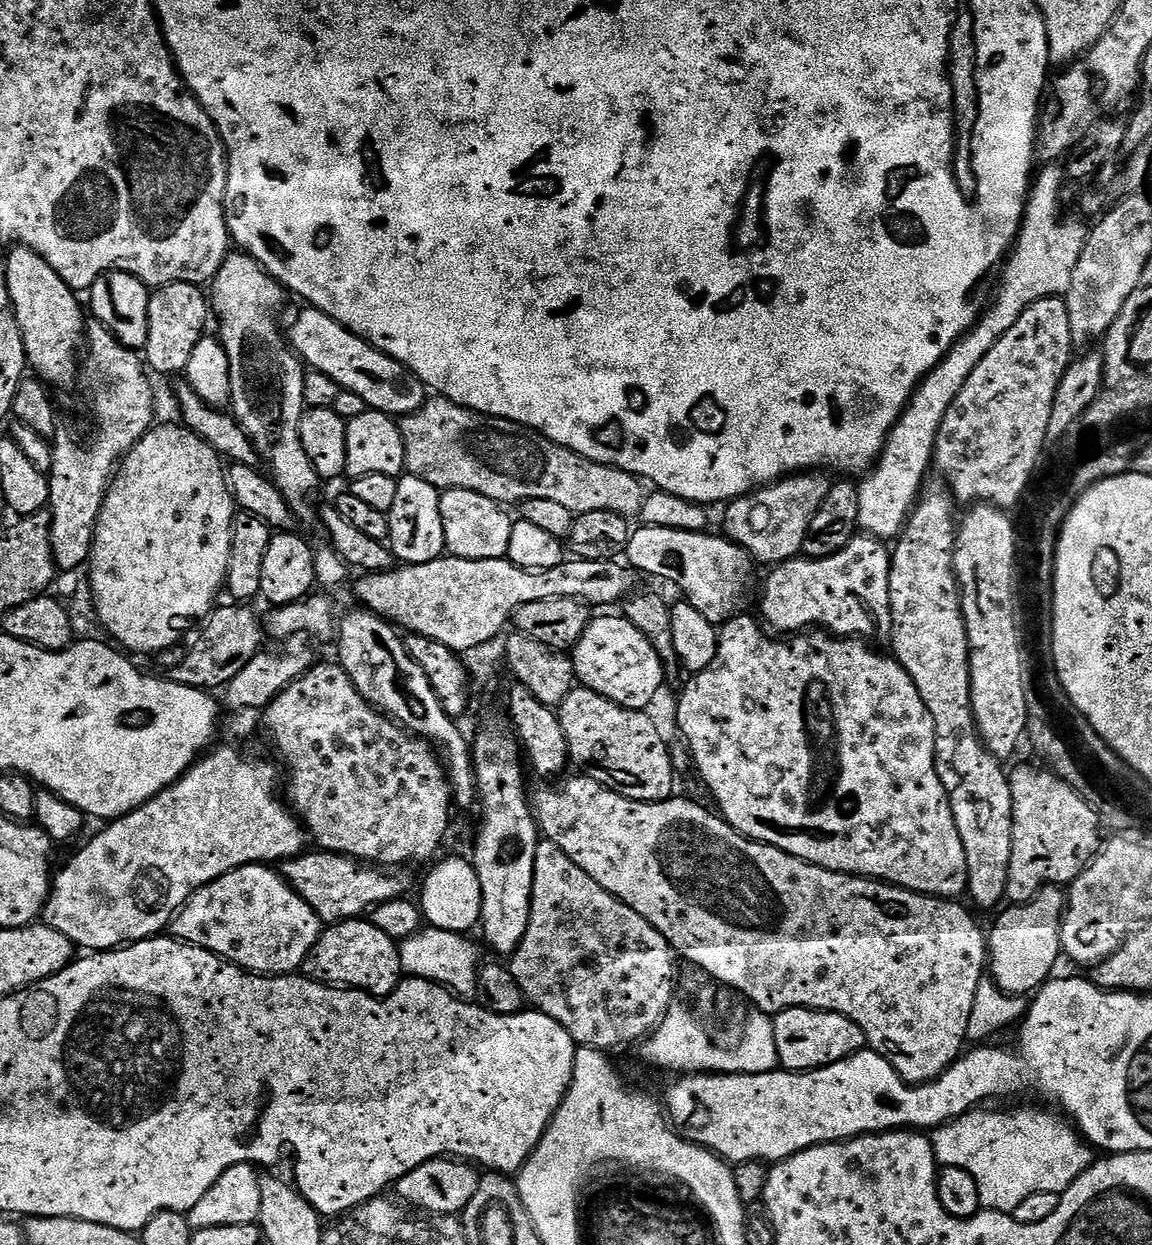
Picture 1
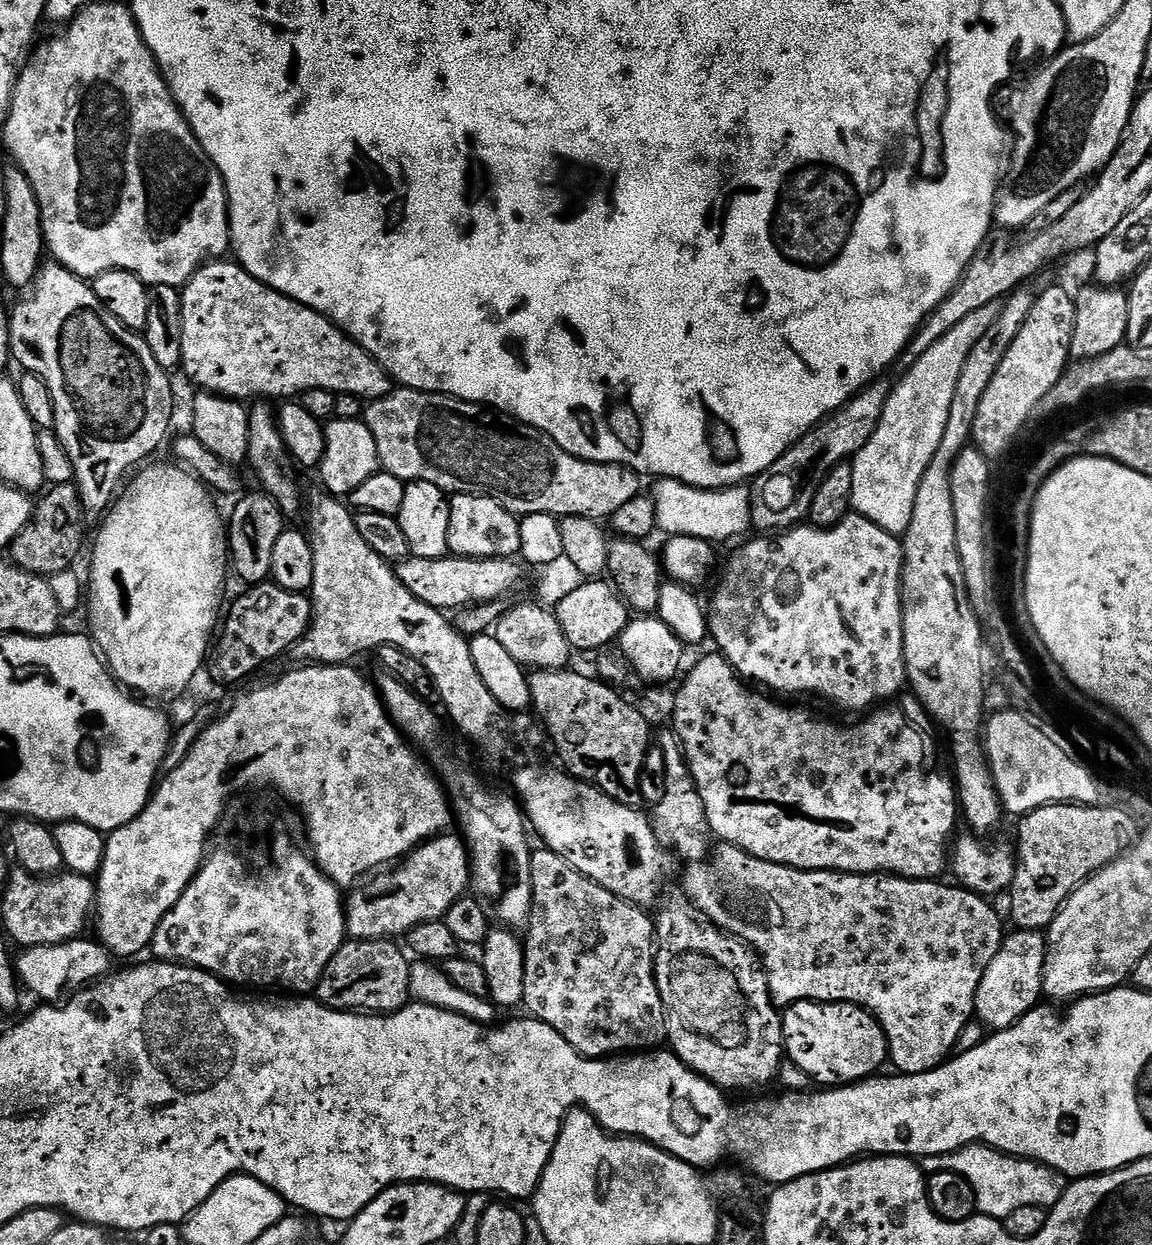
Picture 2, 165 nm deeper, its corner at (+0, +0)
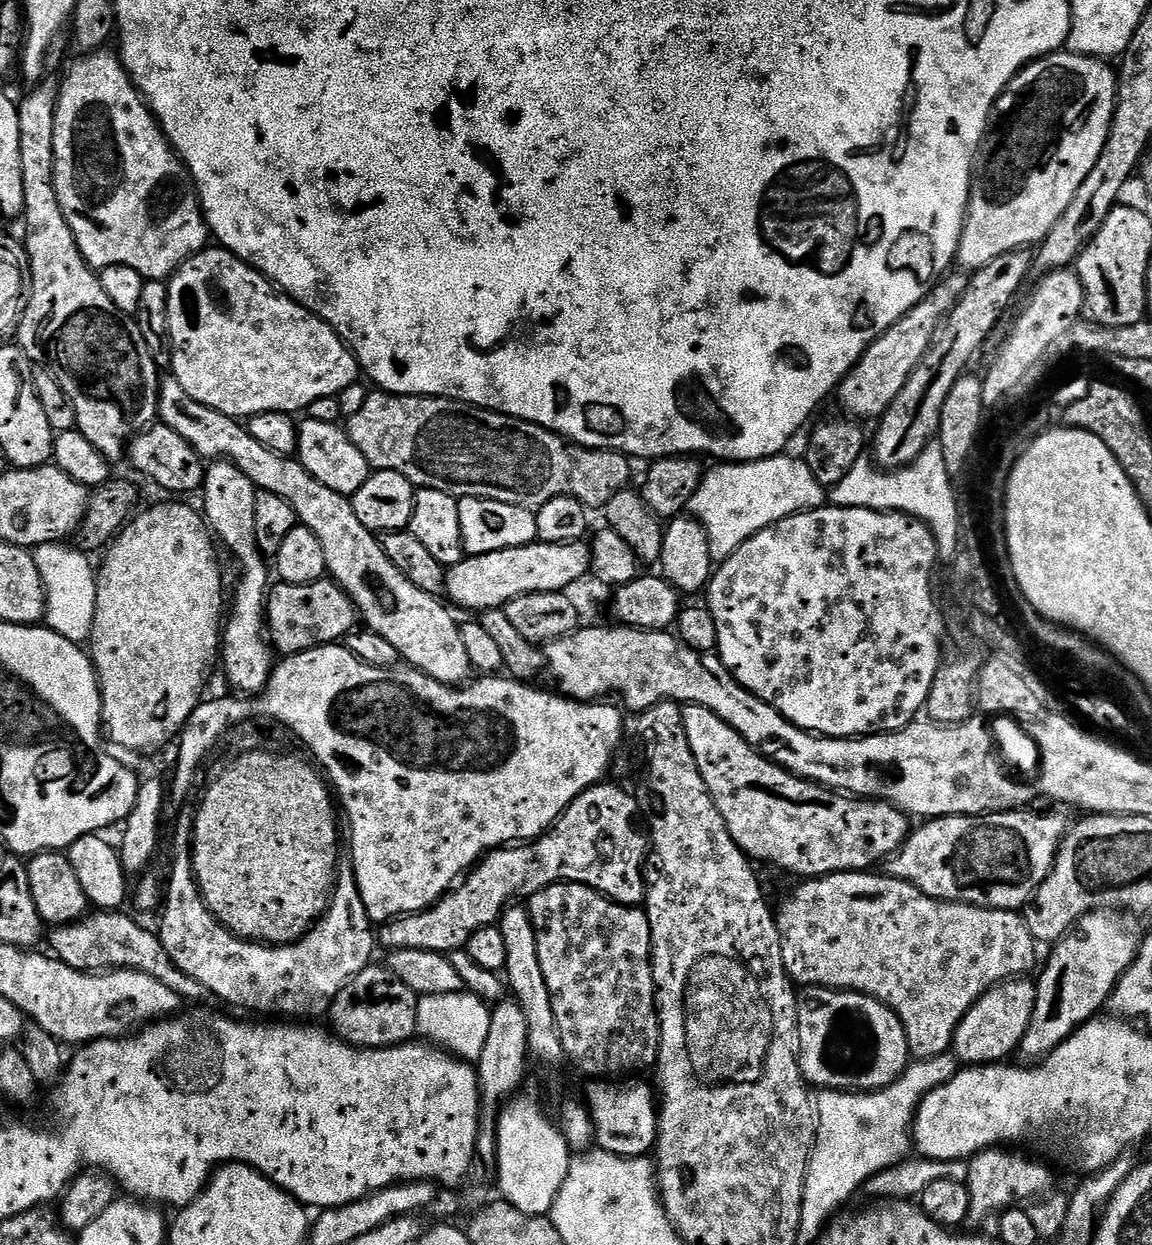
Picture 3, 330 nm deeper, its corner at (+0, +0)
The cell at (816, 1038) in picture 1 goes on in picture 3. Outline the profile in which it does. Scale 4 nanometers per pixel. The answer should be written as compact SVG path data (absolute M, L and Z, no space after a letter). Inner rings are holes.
M805 987L798 996L800 1073L817 1089L875 1090L895 1082L910 1063L902 1022L873 996Z

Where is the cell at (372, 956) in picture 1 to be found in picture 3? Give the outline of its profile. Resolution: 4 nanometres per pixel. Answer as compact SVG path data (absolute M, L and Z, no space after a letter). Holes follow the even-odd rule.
M369 966L352 978L334 998L331 1031L353 1048L392 1048L417 1035L418 997L387 966Z

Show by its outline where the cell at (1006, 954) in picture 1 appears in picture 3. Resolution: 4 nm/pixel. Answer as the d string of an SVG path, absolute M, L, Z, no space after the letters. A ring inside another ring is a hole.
M1013 978L1005 980L1002 984L997 984L991 988L980 1001L973 1006L962 1018L962 1022L956 1028L956 1035L952 1038L952 1048L957 1059L968 1066L983 1066L985 1064L995 1064L1009 1059L1011 1052L1015 1053L1020 1047L1022 1038L1030 1026L1030 1018L1034 1014L1036 1005L1036 986L1028 978Z

